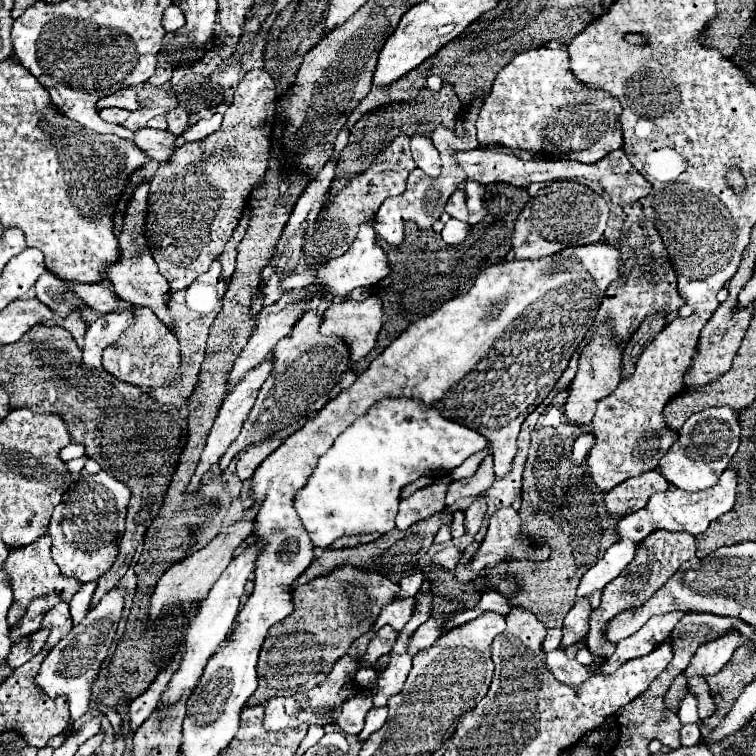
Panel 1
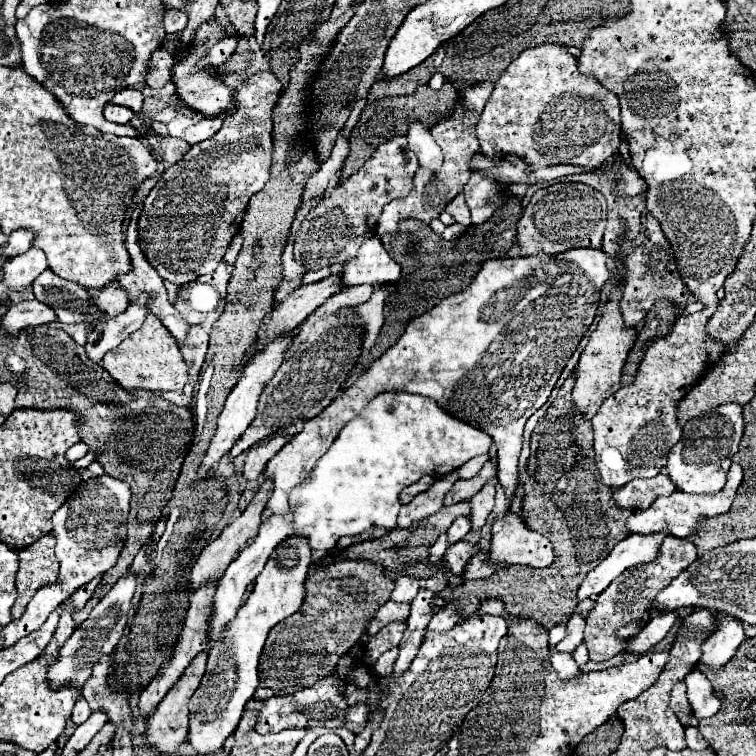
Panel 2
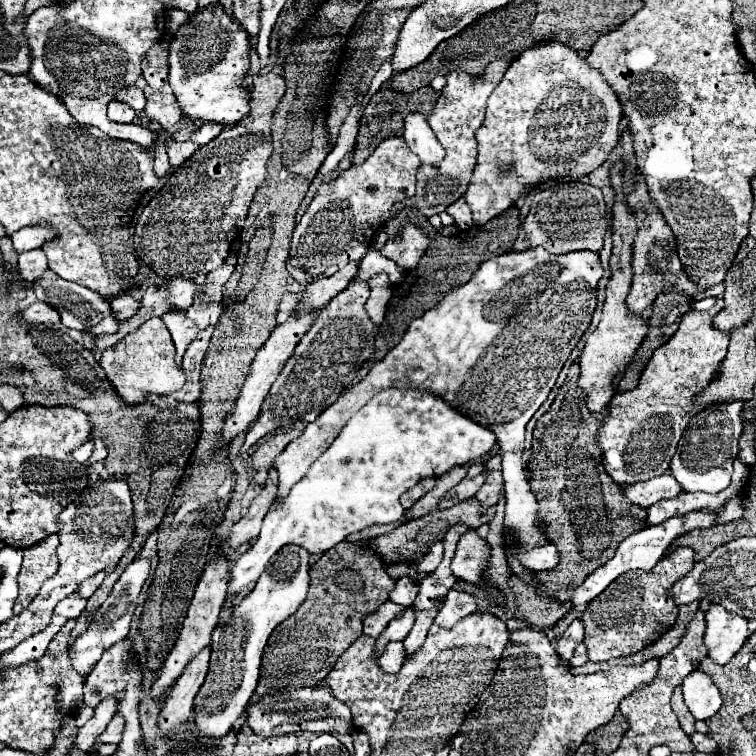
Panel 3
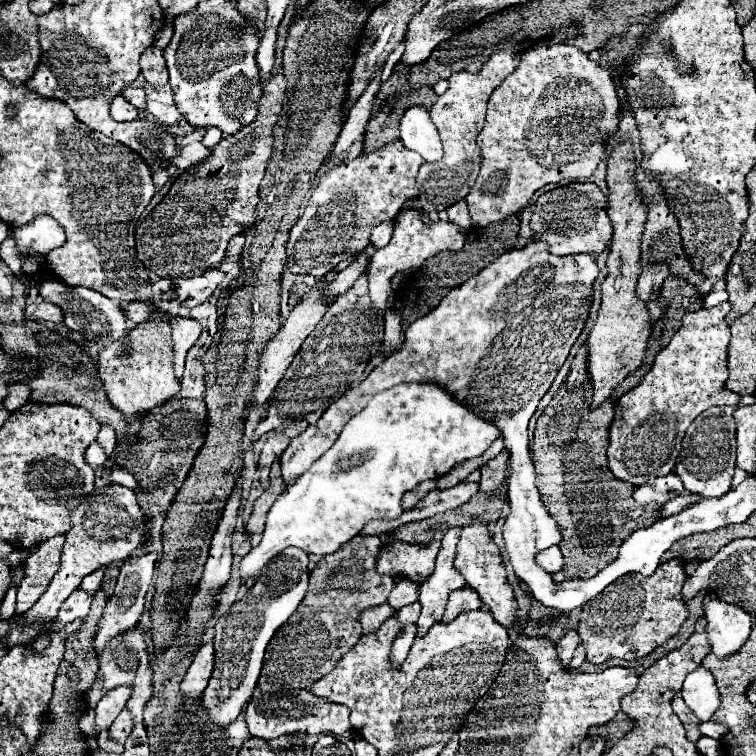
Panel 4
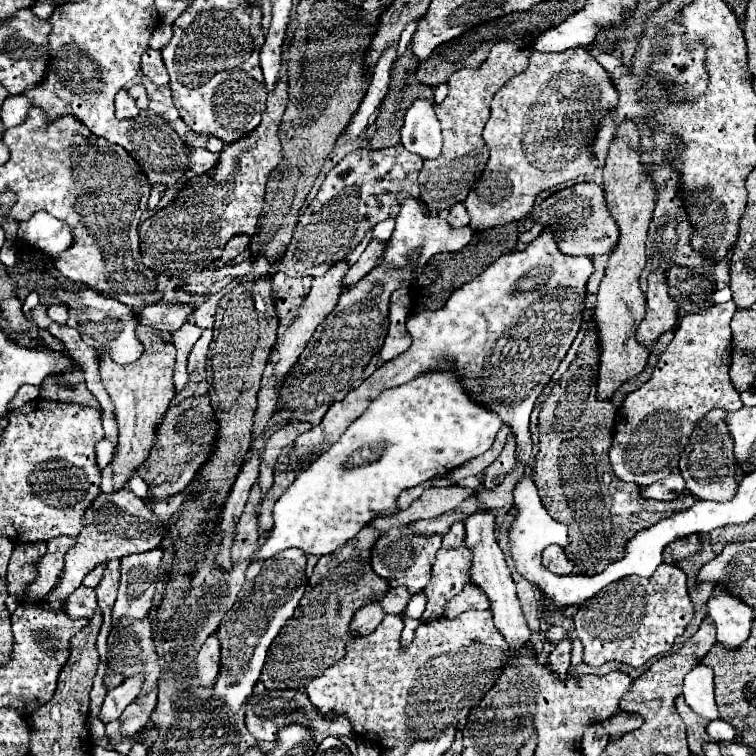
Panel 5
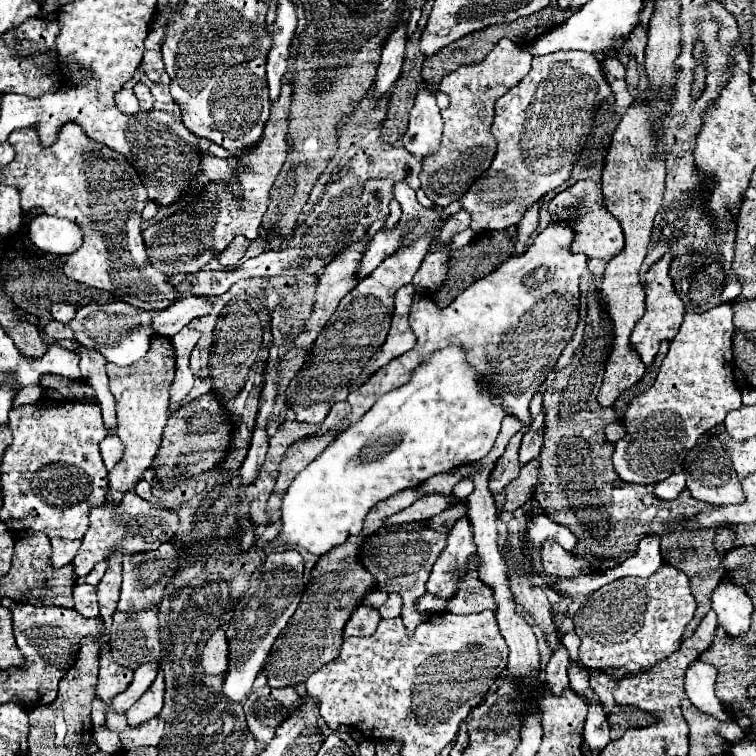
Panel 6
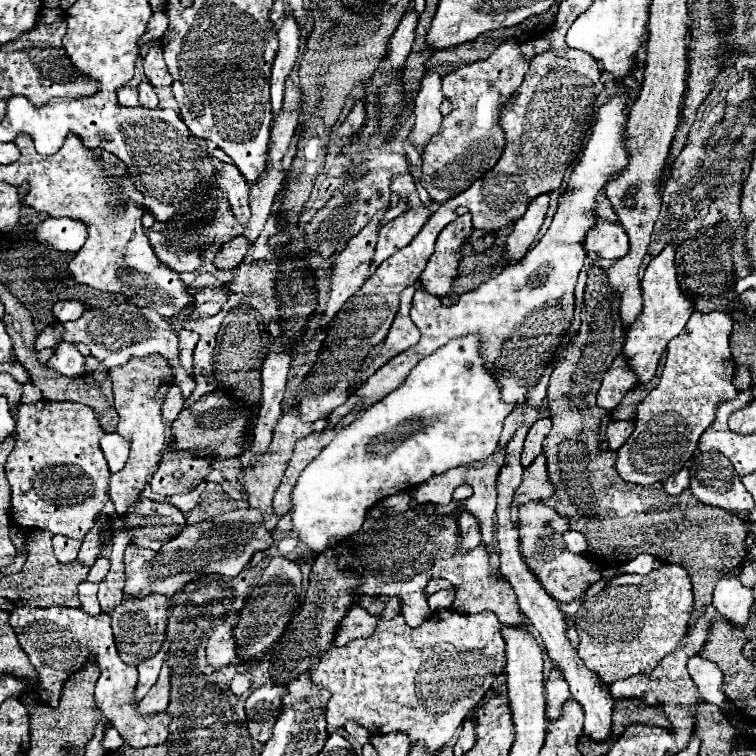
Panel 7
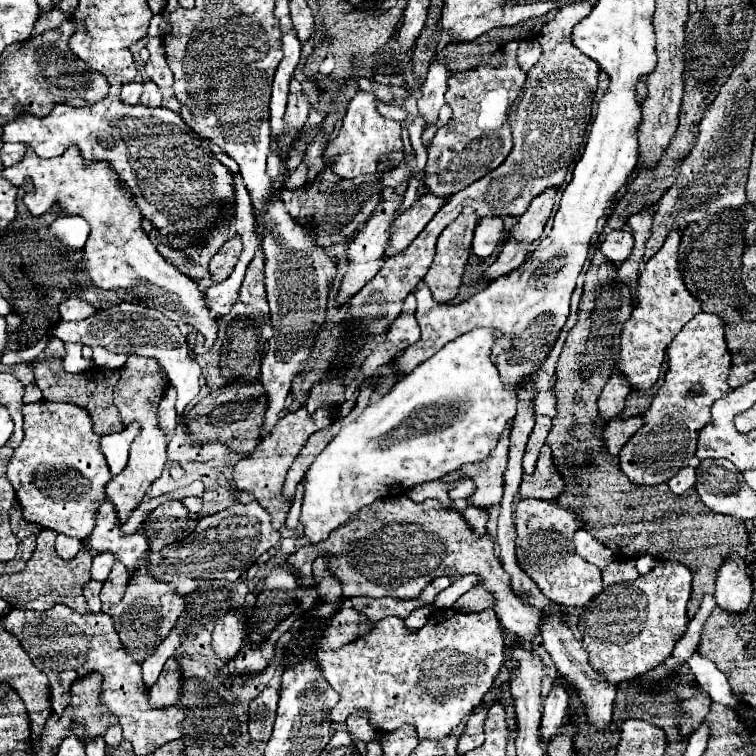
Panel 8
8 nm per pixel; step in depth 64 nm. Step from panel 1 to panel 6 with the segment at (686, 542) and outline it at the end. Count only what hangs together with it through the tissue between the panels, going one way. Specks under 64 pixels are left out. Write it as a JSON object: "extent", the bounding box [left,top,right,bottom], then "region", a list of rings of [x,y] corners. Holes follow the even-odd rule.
{"extent":[574,562,696,678],"region":[[[666,562],[648,578],[620,578],[610,582],[590,594],[574,614],[576,634],[582,640],[580,662],[586,668],[614,668],[612,676],[618,678],[648,670],[680,648],[680,638],[694,610],[696,600],[690,594],[688,576]]]}

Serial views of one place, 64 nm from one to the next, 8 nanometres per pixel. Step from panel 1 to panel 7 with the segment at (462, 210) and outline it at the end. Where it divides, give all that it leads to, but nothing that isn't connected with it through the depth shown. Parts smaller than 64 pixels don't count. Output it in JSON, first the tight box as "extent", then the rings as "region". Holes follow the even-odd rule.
{"extent":[416,214,472,296],"region":[[[462,214],[450,222],[436,240],[434,252],[416,282],[416,288],[434,296],[448,296],[452,278],[458,274],[462,240],[472,234],[472,214]]]}

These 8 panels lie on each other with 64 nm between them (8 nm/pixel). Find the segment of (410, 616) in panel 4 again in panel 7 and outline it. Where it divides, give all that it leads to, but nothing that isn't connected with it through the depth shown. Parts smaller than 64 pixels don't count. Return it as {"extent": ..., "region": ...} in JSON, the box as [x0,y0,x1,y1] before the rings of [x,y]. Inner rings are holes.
{"extent":[428,588,454,612],"region":[[[454,588],[452,590],[440,590],[440,592],[428,596],[428,606],[430,606],[430,610],[438,612],[438,610],[450,608],[452,600],[454,600]]]}

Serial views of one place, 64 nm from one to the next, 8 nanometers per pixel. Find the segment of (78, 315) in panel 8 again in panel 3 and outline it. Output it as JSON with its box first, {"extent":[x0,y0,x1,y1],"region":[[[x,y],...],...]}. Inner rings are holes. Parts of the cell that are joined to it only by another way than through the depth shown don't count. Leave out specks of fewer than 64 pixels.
{"extent":[18,302,60,324],"region":[[[34,302],[32,306],[20,310],[20,316],[18,316],[22,322],[28,322],[28,324],[48,324],[48,322],[60,322],[60,316],[58,312],[46,304],[46,302]]]}

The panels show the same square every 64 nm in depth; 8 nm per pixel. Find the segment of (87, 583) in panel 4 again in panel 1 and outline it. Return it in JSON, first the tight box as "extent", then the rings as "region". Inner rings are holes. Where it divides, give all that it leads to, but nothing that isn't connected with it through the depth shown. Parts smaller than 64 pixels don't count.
{"extent":[70,582,96,626],"region":[[[88,582],[88,584],[82,584],[82,588],[72,596],[70,614],[72,614],[74,626],[80,624],[86,618],[86,614],[90,610],[90,600],[92,600],[94,590],[96,590],[96,582]]]}

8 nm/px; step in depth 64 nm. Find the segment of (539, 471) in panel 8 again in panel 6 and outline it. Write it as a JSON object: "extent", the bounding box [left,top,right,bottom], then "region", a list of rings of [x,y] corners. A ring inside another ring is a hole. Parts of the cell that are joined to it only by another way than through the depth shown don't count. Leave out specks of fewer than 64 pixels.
{"extent":[500,460,538,512],"region":[[[530,460],[520,468],[520,474],[504,488],[504,504],[500,512],[514,512],[516,508],[524,506],[524,502],[534,494],[538,484],[538,460]]]}

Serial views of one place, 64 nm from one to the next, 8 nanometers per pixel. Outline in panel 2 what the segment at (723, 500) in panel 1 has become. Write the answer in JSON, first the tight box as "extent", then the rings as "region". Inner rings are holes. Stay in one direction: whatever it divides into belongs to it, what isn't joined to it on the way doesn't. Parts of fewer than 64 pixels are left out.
{"extent":[626,464,742,536],"region":[[[732,464],[730,472],[728,472],[728,480],[726,486],[720,492],[712,492],[712,494],[688,494],[682,490],[672,492],[672,496],[658,496],[654,500],[654,504],[646,510],[634,512],[628,520],[626,520],[626,528],[630,534],[648,534],[648,532],[662,532],[664,528],[668,528],[670,534],[674,536],[690,536],[692,532],[696,532],[696,528],[700,524],[704,524],[704,520],[726,514],[732,508],[732,502],[736,498],[736,488],[742,482],[742,468],[740,464]]]}

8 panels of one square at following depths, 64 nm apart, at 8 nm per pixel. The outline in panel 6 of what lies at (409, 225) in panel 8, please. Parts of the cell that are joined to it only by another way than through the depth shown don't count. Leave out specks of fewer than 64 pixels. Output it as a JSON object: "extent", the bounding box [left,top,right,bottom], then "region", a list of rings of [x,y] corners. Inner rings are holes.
{"extent":[356,228,400,280],"region":[[[394,228],[390,234],[382,234],[378,232],[370,244],[368,244],[368,250],[366,254],[362,256],[360,260],[360,270],[356,272],[356,280],[362,280],[366,278],[384,258],[388,258],[392,252],[396,252],[396,248],[400,246],[400,228]]]}

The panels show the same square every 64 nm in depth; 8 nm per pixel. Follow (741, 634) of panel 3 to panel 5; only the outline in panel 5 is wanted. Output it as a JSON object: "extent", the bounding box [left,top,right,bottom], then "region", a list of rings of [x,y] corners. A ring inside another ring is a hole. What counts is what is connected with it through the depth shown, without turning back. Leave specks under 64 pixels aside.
{"extent":[708,592,754,648],"region":[[[718,592],[708,600],[708,616],[716,626],[716,644],[722,648],[738,648],[750,636],[750,616],[754,610],[742,600],[726,592]]]}

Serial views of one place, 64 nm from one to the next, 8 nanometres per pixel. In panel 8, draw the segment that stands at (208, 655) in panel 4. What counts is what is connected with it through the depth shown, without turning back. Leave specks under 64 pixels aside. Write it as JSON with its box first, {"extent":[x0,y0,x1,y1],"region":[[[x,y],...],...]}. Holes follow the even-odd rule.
{"extent":[212,612,246,660],"region":[[[228,612],[216,622],[212,632],[212,650],[220,660],[232,660],[242,648],[242,640],[246,634],[244,620],[238,620],[234,612]]]}

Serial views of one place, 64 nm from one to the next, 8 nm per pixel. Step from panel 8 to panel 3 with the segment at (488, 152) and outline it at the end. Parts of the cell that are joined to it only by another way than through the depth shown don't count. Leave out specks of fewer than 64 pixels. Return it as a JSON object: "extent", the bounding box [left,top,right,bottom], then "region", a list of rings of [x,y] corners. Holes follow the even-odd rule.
{"extent":[390,60,508,218],"region":[[[494,60],[488,68],[484,76],[468,76],[468,74],[458,74],[452,72],[446,76],[448,84],[442,90],[442,98],[438,100],[432,116],[428,118],[430,128],[434,130],[438,140],[444,140],[444,150],[446,150],[446,158],[444,162],[440,162],[438,166],[420,166],[418,168],[418,186],[416,186],[416,194],[412,198],[404,198],[402,202],[396,202],[390,210],[390,218],[394,218],[400,210],[404,208],[416,208],[418,212],[422,212],[426,218],[440,214],[448,208],[448,204],[456,202],[464,192],[466,186],[470,182],[472,170],[476,166],[476,130],[480,128],[482,120],[484,120],[484,110],[486,110],[486,100],[492,94],[492,90],[496,88],[496,84],[502,80],[504,72],[508,70],[508,62],[506,60]]]}

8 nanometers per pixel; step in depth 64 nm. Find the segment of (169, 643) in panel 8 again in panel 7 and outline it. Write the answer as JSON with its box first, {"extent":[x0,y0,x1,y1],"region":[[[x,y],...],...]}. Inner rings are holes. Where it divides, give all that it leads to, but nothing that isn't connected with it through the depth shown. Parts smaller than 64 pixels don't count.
{"extent":[134,642,168,702],"region":[[[164,642],[164,646],[160,648],[160,652],[158,652],[156,656],[144,660],[144,662],[138,666],[138,684],[136,684],[136,688],[134,688],[136,702],[154,686],[154,682],[156,682],[156,678],[158,678],[158,672],[160,672],[160,668],[162,668],[166,650],[168,650],[168,642]]]}

